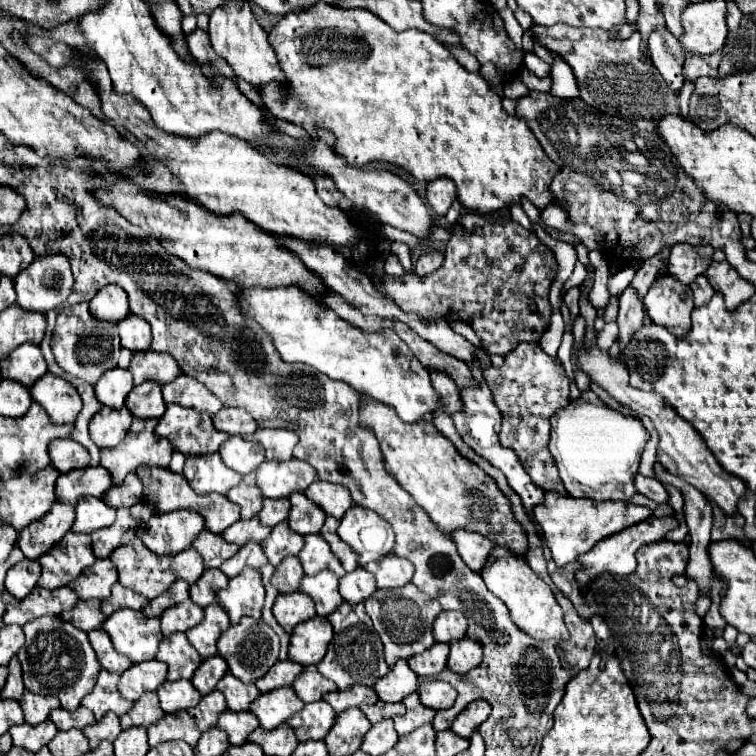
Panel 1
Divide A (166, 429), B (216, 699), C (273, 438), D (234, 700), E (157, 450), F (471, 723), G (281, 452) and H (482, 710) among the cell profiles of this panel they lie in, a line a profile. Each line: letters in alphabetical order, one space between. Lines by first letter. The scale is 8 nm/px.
A
B
C G
D
E
F H

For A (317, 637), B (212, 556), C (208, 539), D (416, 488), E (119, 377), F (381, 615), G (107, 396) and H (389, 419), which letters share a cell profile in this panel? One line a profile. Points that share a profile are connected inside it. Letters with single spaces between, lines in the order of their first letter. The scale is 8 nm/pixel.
A
B C
D H
E G
F

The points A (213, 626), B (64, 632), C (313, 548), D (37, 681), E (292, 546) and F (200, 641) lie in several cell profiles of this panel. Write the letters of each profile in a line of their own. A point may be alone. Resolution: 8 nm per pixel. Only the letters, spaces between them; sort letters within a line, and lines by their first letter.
A F
B D
C
E

